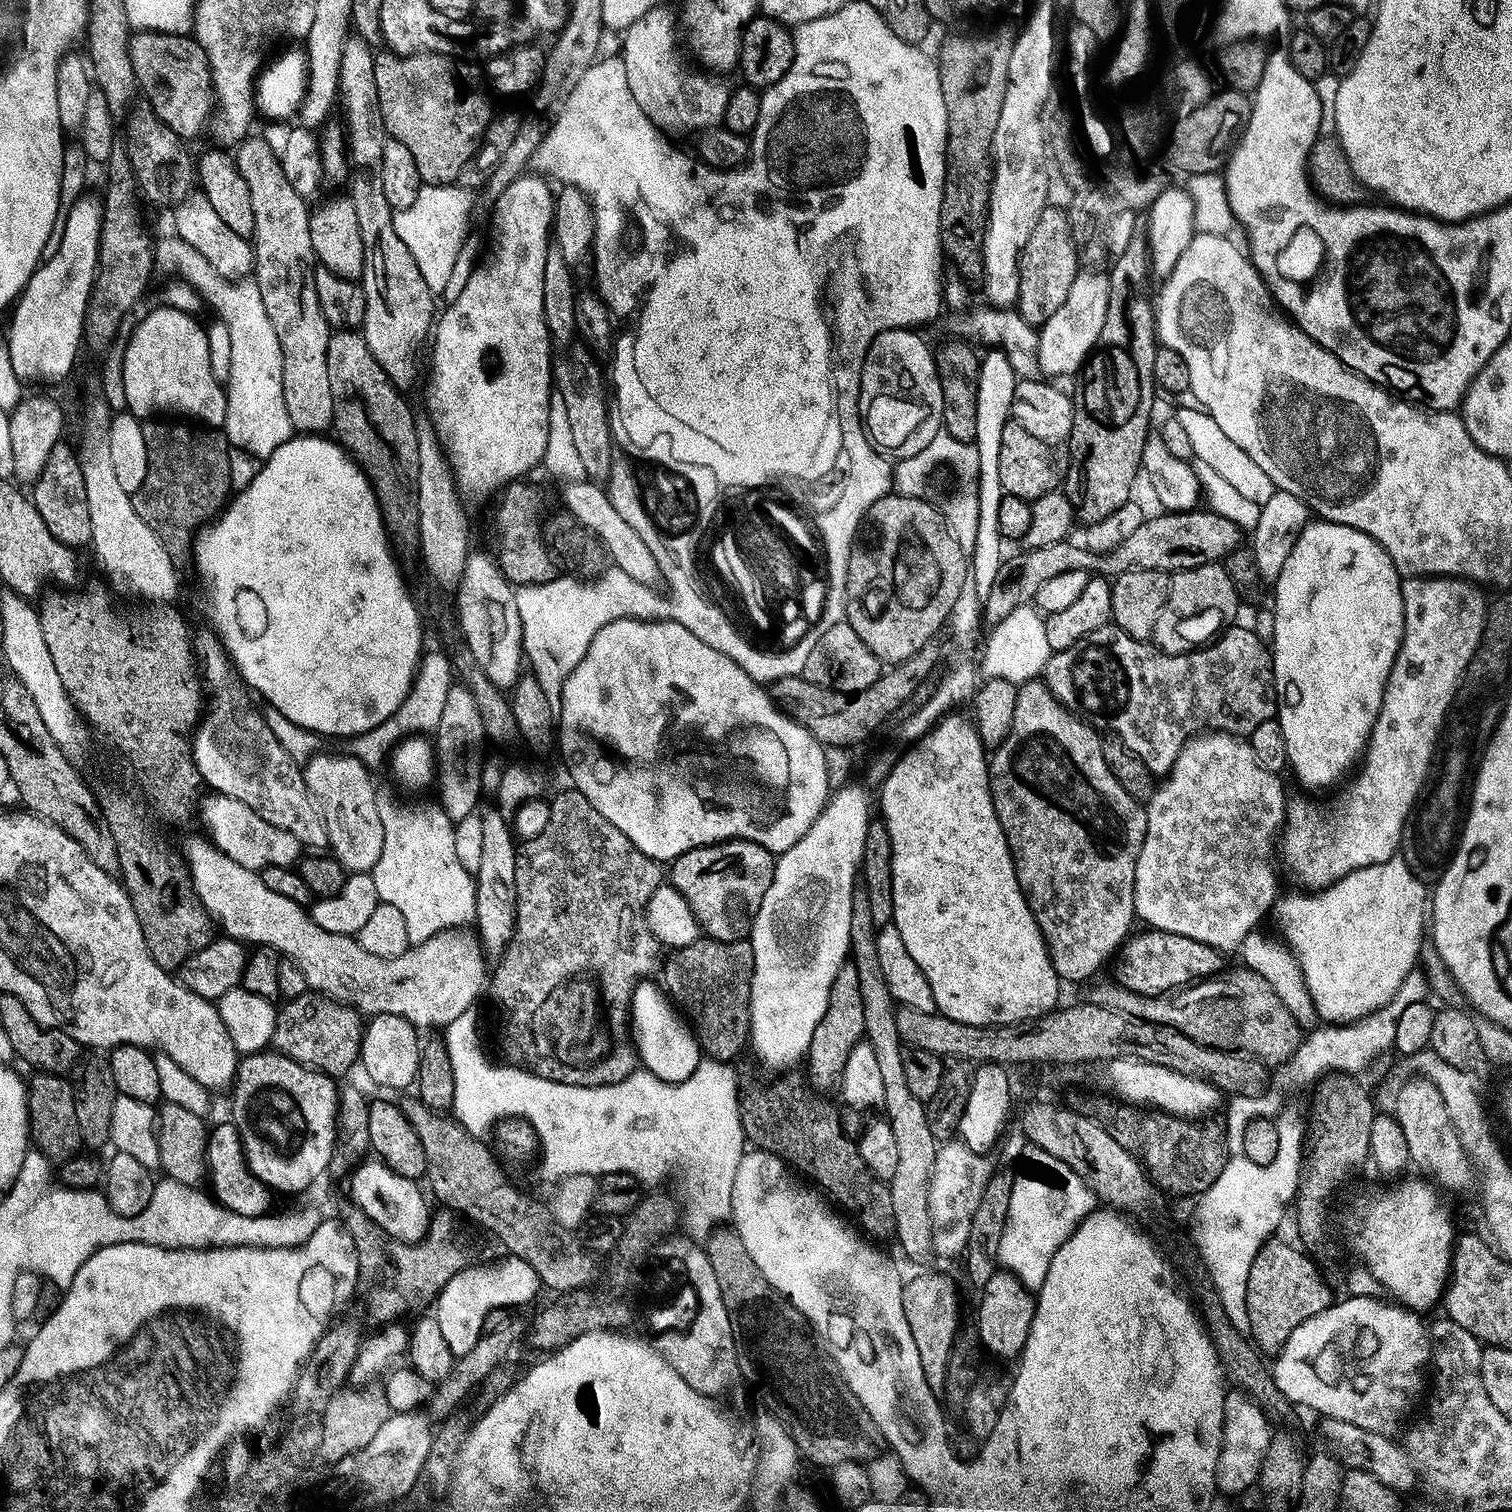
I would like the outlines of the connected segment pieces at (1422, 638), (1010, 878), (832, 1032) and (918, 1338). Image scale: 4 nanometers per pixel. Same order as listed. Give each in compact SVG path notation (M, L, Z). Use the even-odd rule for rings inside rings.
M1409 576L1401 583L1400 589L1404 637L1386 678L1384 697L1372 732L1362 749L1362 759L1355 769L1356 777L1354 772L1347 781L1349 784L1325 808L1312 800L1289 799L1284 810L1282 831L1278 836L1278 856L1282 864L1284 859L1285 866L1296 871L1296 880L1304 890L1328 888L1346 874L1362 866L1384 864L1401 851L1404 823L1413 815L1418 797L1429 779L1434 764L1432 751L1437 751L1438 737L1444 727L1452 695L1456 693L1456 686L1466 669L1473 663L1484 635L1486 597L1473 581L1459 576Z
M948 714L939 719L925 734L915 741L916 744L908 753L901 755L890 770L883 784L878 788L882 819L890 830L890 846L892 847L892 893L894 894L894 914L892 923L896 925L898 934L902 934L902 942L906 942L906 950L910 950L910 958L918 962L918 970L926 974L926 982L930 982L930 990L934 990L936 1011L943 1016L954 1018L958 1022L966 1022L974 1026L990 1026L991 1024L1021 1024L1024 1020L1036 1020L1057 1007L1056 999L1060 996L1062 981L1056 975L1054 966L1048 957L1040 927L1036 924L1034 914L1018 886L1016 867L1006 842L1006 834L996 817L992 791L988 785L988 766L986 749L979 738L973 721Z
M846 962L834 974L834 982L830 982L830 998L826 1002L826 1014L822 1014L822 1022L814 1026L814 1038L810 1038L810 1046L806 1053L806 1079L817 1092L828 1094L835 1089L842 1078L842 1070L846 1066L846 1058L850 1050L862 1040L864 1035L864 1019L862 1018L862 992L858 990L858 972L850 962Z
M920 1272L907 1277L902 1290L902 1310L906 1310L906 1322L910 1322L910 1334L914 1334L914 1346L918 1346L926 1382L940 1394L947 1374L947 1358L960 1328L960 1300L956 1297L955 1282L940 1272Z

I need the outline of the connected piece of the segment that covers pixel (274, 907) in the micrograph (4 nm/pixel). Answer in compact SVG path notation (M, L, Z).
M194 836L186 841L182 860L187 867L197 901L218 925L219 931L220 928L224 931L221 933L225 937L239 940L248 946L270 946L281 957L295 962L298 970L302 970L311 991L329 996L331 1000L355 1008L361 1014L369 1017L380 1012L398 1014L398 1018L406 1018L406 1022L410 1022L417 1030L440 1028L469 1011L480 987L486 984L486 953L475 931L440 932L426 942L409 947L408 951L394 958L378 958L378 954L369 954L367 950L362 950L355 935L343 936L322 929L301 905L290 902L290 898L282 898L282 894L274 894L274 890L268 889L262 883L259 872L252 872L246 866L238 866L234 858L226 858L226 854L214 847L211 840Z

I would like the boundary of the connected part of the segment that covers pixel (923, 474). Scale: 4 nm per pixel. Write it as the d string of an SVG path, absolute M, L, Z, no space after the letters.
M941 430L926 442L926 450L918 454L903 457L894 468L894 486L901 494L906 496L919 495L930 474L936 468L936 464L948 464L949 468L956 472L956 493L942 504L945 520L948 521L950 534L954 534L954 542L965 554L971 554L974 550L974 542L978 529L978 498L976 497L976 484L979 478L978 454L973 443L958 442L954 434Z

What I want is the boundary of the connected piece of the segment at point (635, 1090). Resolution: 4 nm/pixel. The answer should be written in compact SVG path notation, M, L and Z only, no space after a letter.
M704 1058L701 1059L699 1066L697 1066L697 1069L694 1070L690 1077L677 1084L658 1079L654 1073L647 1070L631 1072L626 1078L622 1078L618 1082L607 1084L606 1086L570 1086L568 1084L568 1104L564 1104L564 1108L560 1108L560 1112L556 1112L556 1104L548 1104L548 1108L536 1108L536 1112L532 1112L532 1120L536 1120L536 1124L532 1129L536 1132L538 1148L542 1153L539 1157L539 1160L541 1159L541 1174L546 1179L552 1180L551 1182L559 1182L574 1174L586 1174L599 1178L606 1174L625 1172L640 1181L641 1185L645 1187L654 1186L674 1174L680 1177L676 1184L676 1192L674 1191L674 1194L680 1203L683 1213L684 1210L686 1212L685 1233L691 1236L697 1243L705 1243L715 1232L716 1228L731 1219L733 1204L731 1201L731 1191L734 1188L734 1177L748 1146L747 1136L741 1124L740 1101L742 1099L742 1092L736 1089L736 1072L732 1067L733 1065L731 1063L722 1060Z

